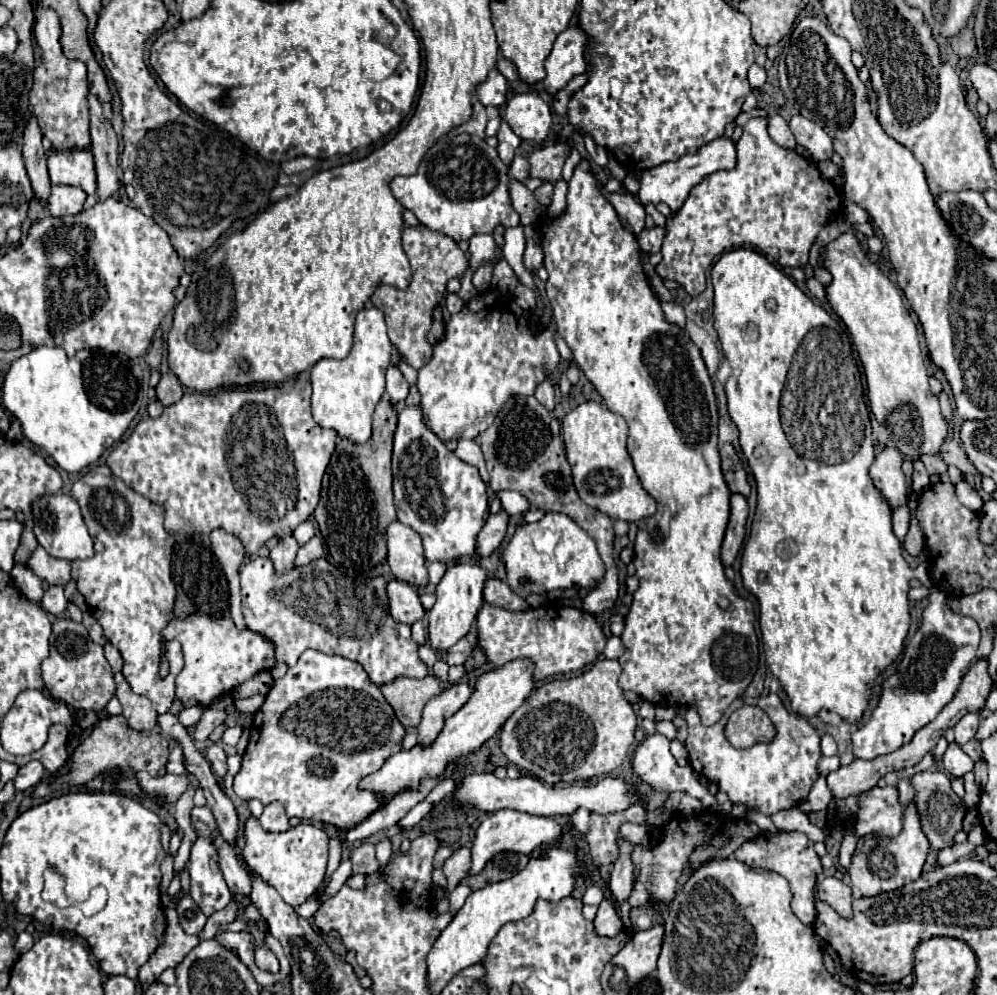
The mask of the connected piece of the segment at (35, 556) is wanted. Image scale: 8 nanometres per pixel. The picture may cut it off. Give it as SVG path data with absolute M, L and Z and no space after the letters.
M40 545L30 555L26 567L34 575L38 575L40 579L48 581L50 585L62 585L62 587L66 587L66 583L70 581L70 561L50 557Z

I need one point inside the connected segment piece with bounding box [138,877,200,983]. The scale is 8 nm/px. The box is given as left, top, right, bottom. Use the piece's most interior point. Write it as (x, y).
(176, 944)

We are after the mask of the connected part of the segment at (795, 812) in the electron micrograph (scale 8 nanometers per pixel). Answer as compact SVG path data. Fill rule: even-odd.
M798 807L786 809L782 813L774 813L772 819L774 819L774 825L782 831L800 831L800 833L806 833L812 841L824 841L824 831L812 825L808 819L808 813L800 811Z

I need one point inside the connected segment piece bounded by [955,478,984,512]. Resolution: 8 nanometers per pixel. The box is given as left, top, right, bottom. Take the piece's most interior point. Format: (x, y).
(965, 492)

